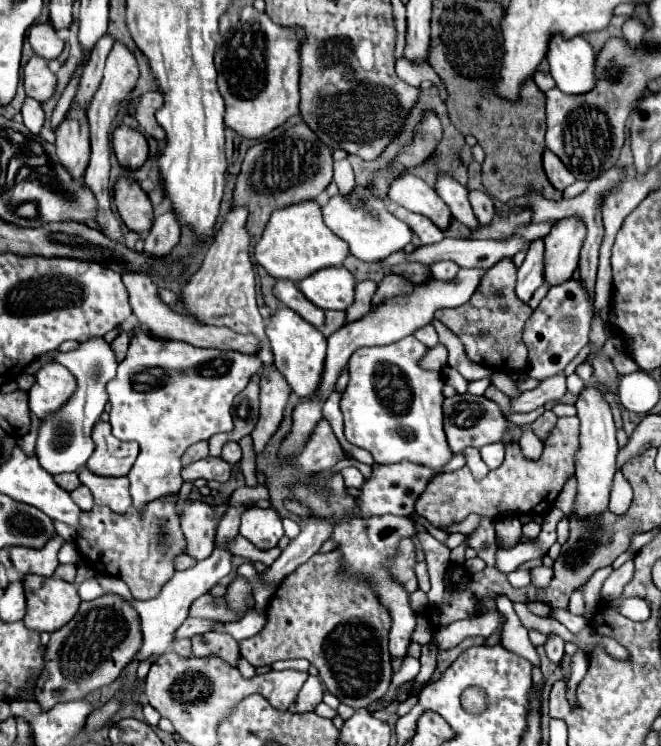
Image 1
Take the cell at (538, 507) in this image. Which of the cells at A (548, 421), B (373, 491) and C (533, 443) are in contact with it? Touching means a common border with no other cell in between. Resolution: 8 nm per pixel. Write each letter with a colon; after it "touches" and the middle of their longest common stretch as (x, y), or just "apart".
A: touches (551, 429)
B: touches (431, 479)
C: touches (526, 456)

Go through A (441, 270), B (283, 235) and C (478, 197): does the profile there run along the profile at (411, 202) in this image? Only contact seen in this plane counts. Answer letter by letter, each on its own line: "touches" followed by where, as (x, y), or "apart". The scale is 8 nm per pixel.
A: apart
B: apart
C: apart

